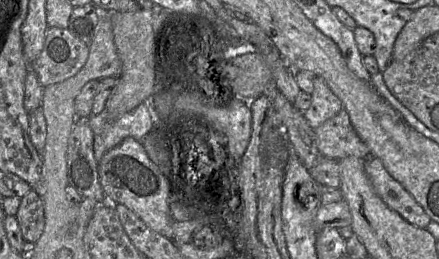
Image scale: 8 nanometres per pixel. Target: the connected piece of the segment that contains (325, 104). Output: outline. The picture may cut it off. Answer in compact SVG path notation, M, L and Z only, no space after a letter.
M316 76L314 80L314 90L311 96L310 107L303 114L313 130L336 116L343 109L341 100L320 76Z

